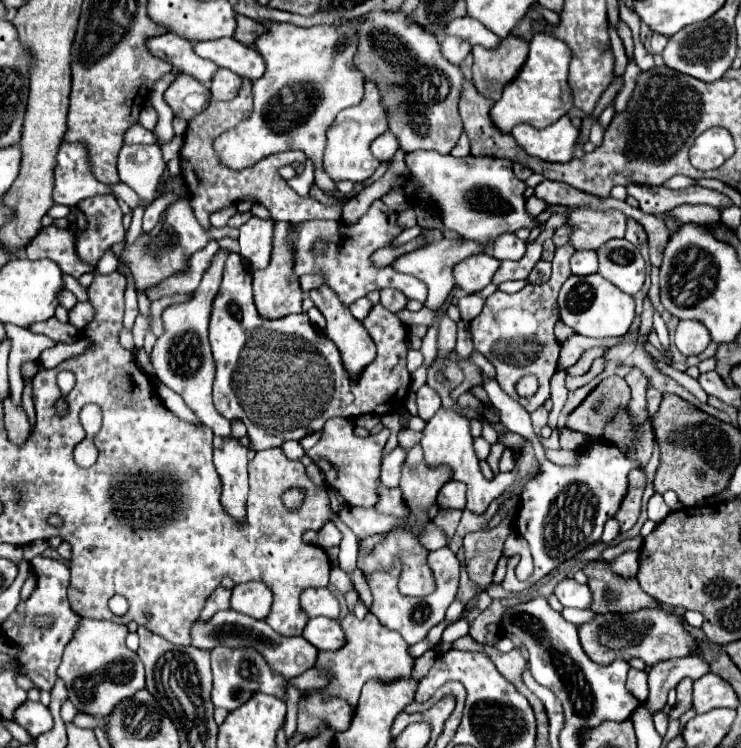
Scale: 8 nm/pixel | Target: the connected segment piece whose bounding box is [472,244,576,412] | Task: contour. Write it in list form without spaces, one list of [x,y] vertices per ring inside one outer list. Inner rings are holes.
[[[564,244],[562,248],[556,250],[556,256],[552,260],[554,270],[548,282],[538,286],[526,286],[514,294],[506,294],[498,290],[486,298],[482,314],[472,320],[474,348],[494,364],[496,380],[500,388],[508,396],[516,398],[522,404],[522,408],[526,408],[528,412],[534,412],[550,398],[548,384],[558,368],[558,354],[560,354],[560,342],[554,336],[554,324],[560,320],[556,298],[562,284],[572,276],[570,258],[574,252],[576,248],[572,244]],[[526,374],[534,374],[540,380],[540,388],[532,398],[518,398],[514,386]]]

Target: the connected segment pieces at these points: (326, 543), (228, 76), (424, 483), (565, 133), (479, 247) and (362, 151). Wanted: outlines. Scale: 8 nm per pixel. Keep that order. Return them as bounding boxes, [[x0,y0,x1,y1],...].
[[318,522,342,550],[210,68,242,100],[400,446,452,524],[510,116,580,162],[392,238,486,308],[324,80,388,182]]

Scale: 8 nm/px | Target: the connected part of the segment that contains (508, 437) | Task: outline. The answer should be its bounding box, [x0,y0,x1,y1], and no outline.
[500,430,524,450]

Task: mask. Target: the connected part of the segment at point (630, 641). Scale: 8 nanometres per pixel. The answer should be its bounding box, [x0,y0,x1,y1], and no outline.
[578,606,698,666]

